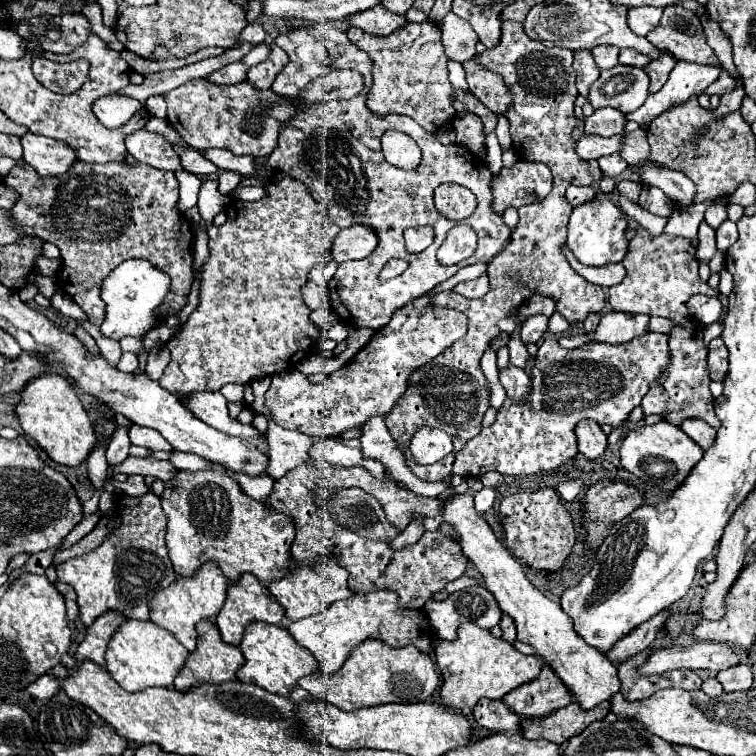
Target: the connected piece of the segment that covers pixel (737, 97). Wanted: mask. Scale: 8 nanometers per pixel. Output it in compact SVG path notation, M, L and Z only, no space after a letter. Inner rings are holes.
M739 85L739 89L735 89L735 93L727 93L727 95L723 95L719 107L713 109L711 113L713 113L715 117L723 117L723 115L727 115L727 113L731 113L731 111L737 111L739 105L741 105L741 99L745 97L745 93L743 93L741 87L743 87L743 85Z

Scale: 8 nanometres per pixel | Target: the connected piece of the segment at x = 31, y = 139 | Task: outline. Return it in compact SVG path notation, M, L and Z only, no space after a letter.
M25 133L21 137L21 145L23 145L23 161L35 167L39 175L65 173L77 161L73 147L51 137Z

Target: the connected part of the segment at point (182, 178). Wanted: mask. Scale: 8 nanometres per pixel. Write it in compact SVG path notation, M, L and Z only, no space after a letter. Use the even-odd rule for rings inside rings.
M179 171L175 173L177 179L179 179L179 201L177 201L177 209L181 213L185 213L187 209L195 207L197 203L197 193L201 189L201 179L193 173L187 173L187 171Z

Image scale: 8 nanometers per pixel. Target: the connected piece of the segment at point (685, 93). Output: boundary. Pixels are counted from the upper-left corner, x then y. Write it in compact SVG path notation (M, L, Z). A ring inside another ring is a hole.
M677 63L669 73L667 83L657 93L651 93L647 101L633 113L627 113L629 121L637 121L643 129L663 111L683 105L687 99L698 97L698 102L705 109L710 108L709 95L703 91L719 77L721 69L711 65L697 65L697 63ZM701 95L701 97L699 97Z

